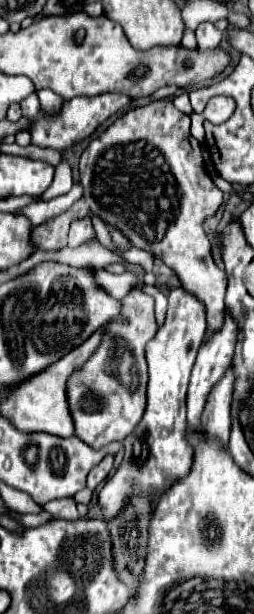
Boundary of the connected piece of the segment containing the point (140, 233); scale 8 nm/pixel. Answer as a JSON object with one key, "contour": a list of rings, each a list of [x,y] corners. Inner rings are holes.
{"contour":[[[170,99],[126,111],[104,133],[92,139],[80,157],[84,197],[64,215],[48,219],[44,225],[36,225],[30,241],[34,249],[56,251],[62,247],[74,217],[86,217],[90,213],[102,217],[112,227],[120,229],[132,241],[132,247],[160,257],[178,275],[184,291],[190,291],[190,295],[206,307],[206,341],[222,327],[226,317],[224,293],[228,277],[224,270],[214,265],[210,257],[212,245],[202,229],[204,219],[214,215],[220,207],[222,191],[208,175],[206,163],[202,161],[202,145],[192,137],[190,125],[190,117],[178,111]]]}

